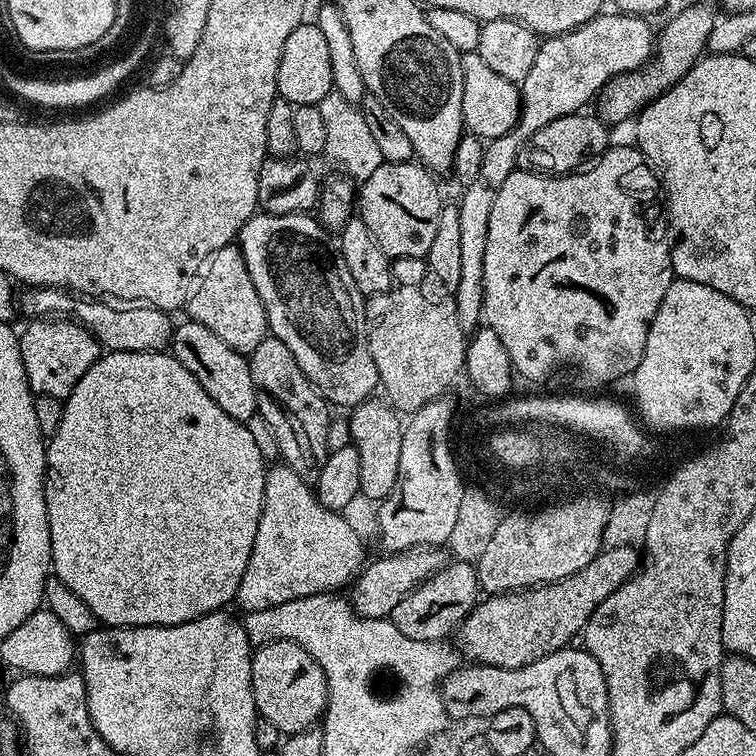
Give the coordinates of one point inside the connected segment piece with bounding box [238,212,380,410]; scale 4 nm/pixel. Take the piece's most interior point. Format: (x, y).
(312, 303)

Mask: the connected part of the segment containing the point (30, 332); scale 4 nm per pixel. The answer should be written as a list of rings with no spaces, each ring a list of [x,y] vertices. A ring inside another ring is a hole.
[[[36,318],[25,332],[19,333],[20,353],[22,354],[22,366],[26,370],[28,386],[36,396],[59,396],[66,398],[78,386],[82,374],[94,366],[94,362],[100,359],[102,349],[94,337],[88,333],[83,324],[72,318]]]

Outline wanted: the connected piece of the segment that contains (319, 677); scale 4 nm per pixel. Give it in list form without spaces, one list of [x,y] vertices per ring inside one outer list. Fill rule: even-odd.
[[[285,640],[270,642],[253,651],[252,693],[259,719],[278,726],[285,737],[319,725],[328,707],[328,679],[322,666],[318,666],[302,646]]]

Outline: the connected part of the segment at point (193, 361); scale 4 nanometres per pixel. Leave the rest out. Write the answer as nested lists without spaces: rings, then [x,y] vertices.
[[[191,318],[185,319],[185,324],[177,323],[172,330],[172,342],[170,345],[170,354],[194,378],[198,378],[198,386],[218,402],[221,410],[226,410],[230,418],[241,422],[247,422],[248,419],[257,413],[256,410],[256,391],[254,390],[254,378],[250,378],[250,366],[248,365],[248,356],[245,353],[234,350],[218,338],[206,326],[199,324],[197,320]]]

